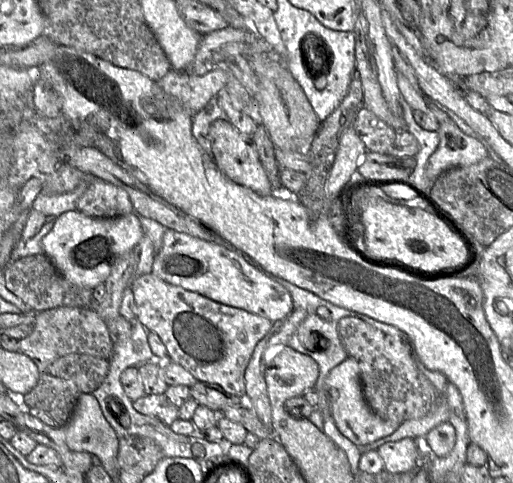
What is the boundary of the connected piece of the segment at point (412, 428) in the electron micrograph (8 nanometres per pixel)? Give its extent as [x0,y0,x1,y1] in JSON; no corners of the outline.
[358,405,448,453]

